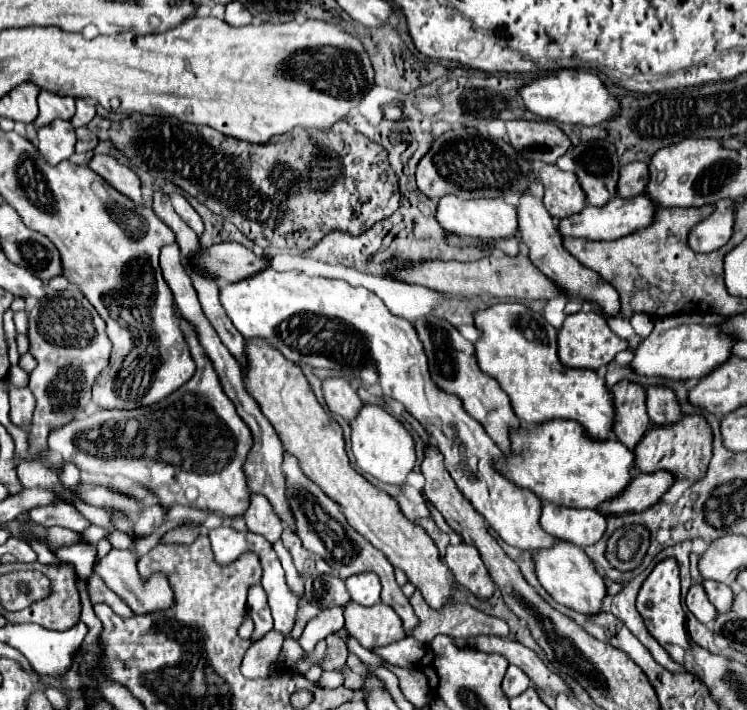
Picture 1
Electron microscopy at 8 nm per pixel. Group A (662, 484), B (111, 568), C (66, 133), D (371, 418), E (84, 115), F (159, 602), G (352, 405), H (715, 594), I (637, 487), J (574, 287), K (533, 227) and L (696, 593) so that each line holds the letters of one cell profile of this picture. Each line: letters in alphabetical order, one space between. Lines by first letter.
A I
B F
C
D
E
G
H
J K
L

